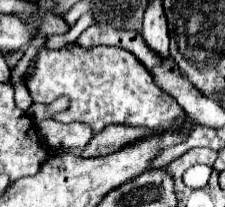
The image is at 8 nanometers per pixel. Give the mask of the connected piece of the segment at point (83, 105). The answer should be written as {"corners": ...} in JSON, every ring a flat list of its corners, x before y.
{"corners":[[64,46,60,50,40,50,36,74,26,84,34,102,50,104,58,96,70,98,70,108,62,114,54,114,56,122,84,122,98,134,108,124,132,124,132,126,166,126,176,118,186,116,184,108,166,92,162,92,150,72,138,62,138,58,122,48,110,46]]}

